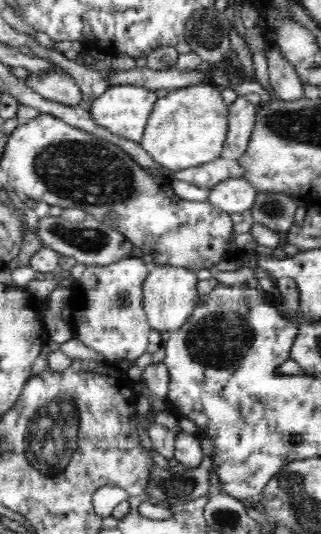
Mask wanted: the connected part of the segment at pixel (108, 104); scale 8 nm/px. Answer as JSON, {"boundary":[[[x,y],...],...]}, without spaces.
{"boundary":[[[134,84],[111,85],[101,96],[93,99],[88,111],[97,126],[103,126],[121,138],[139,143],[157,100],[155,91],[143,86]]]}

